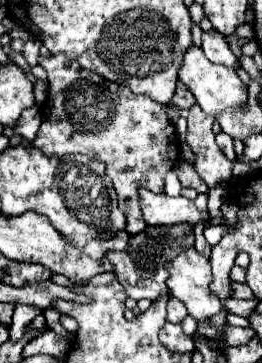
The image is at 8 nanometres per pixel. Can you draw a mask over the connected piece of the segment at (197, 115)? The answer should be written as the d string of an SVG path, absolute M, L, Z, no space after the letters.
M197 104L189 110L187 116L189 128L185 136L185 144L191 146L195 154L195 170L197 174L205 180L209 188L215 188L229 180L231 174L231 162L221 154L219 146L215 144L215 134L211 132L213 128L213 116L201 112Z

